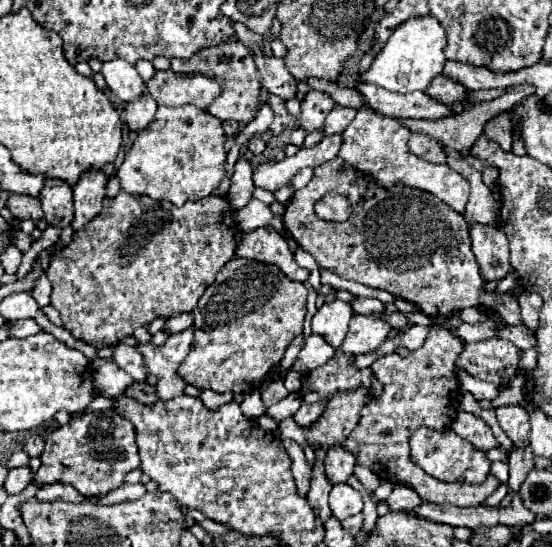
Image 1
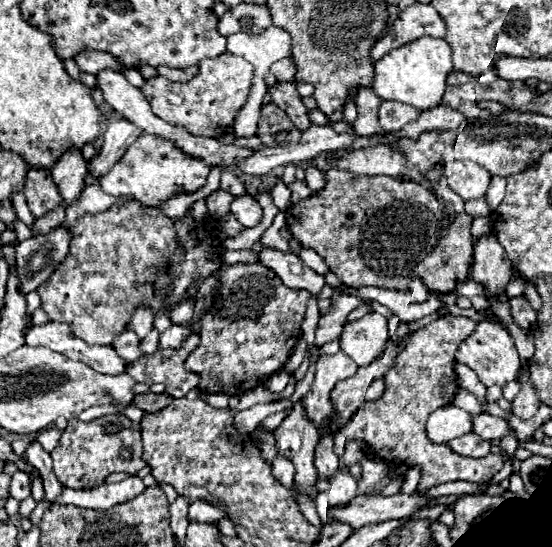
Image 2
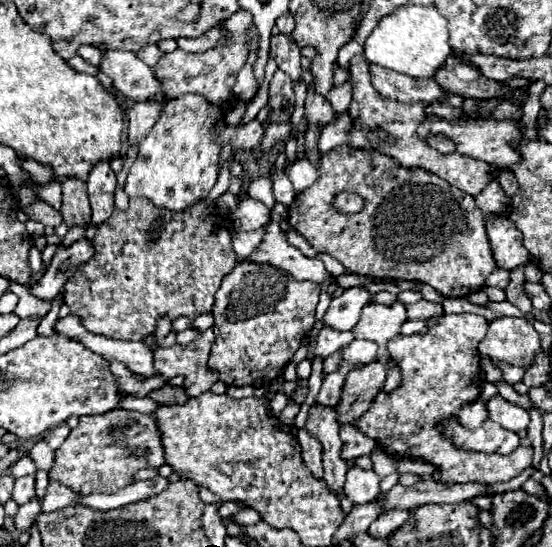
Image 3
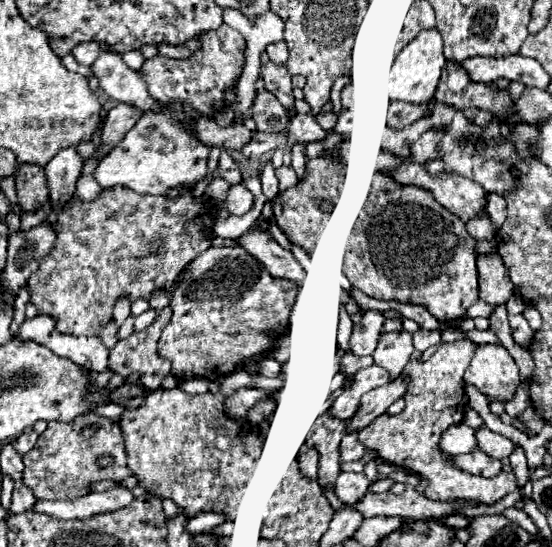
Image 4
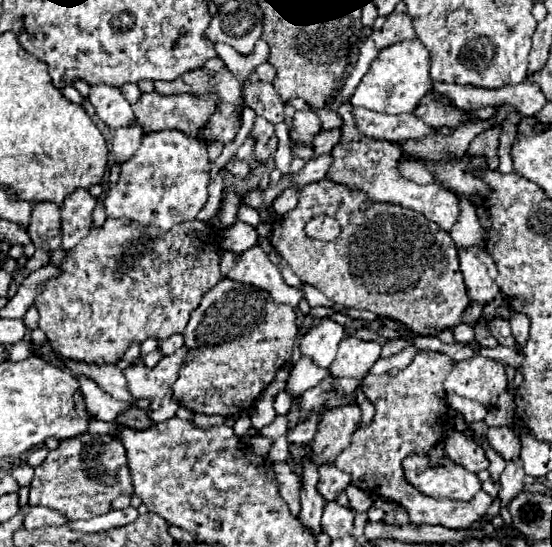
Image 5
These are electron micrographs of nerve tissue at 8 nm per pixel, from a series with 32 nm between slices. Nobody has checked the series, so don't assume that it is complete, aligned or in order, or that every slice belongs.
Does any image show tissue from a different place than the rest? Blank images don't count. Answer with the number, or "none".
none

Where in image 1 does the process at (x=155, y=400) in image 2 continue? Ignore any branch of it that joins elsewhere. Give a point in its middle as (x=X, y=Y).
(x=144, y=392)

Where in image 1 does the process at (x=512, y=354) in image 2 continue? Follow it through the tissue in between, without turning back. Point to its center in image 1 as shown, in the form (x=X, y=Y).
(x=495, y=361)

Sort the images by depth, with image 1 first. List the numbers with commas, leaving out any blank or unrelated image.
1, 5, 3, 4, 2

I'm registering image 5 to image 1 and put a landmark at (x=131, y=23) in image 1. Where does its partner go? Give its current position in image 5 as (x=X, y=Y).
(x=116, y=48)

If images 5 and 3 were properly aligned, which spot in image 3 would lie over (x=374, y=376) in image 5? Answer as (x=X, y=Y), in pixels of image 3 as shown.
(x=398, y=338)

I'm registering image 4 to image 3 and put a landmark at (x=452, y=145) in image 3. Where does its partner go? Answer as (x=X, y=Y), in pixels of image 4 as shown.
(x=443, y=164)

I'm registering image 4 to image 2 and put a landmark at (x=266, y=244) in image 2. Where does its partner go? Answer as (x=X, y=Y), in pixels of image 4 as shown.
(x=253, y=231)

